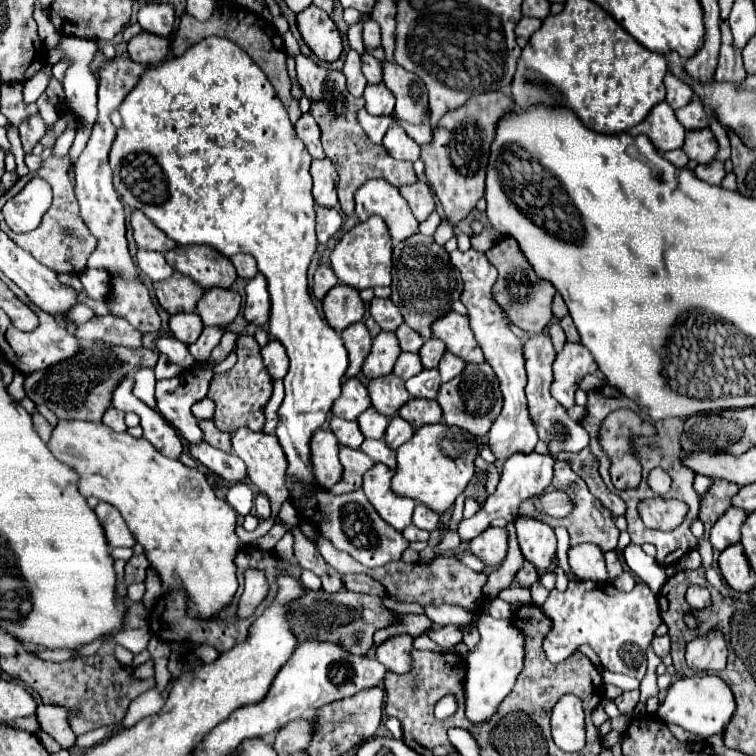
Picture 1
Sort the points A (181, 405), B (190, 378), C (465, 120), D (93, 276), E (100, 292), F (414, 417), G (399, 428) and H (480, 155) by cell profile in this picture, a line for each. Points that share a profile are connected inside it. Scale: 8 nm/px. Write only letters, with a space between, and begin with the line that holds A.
A B
C H
D E
F
G

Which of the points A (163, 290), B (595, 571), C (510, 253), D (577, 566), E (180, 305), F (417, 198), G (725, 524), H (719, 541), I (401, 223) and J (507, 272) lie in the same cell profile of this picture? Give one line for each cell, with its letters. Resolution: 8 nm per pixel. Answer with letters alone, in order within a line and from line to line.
A E
B D
C J
F
G H
I

